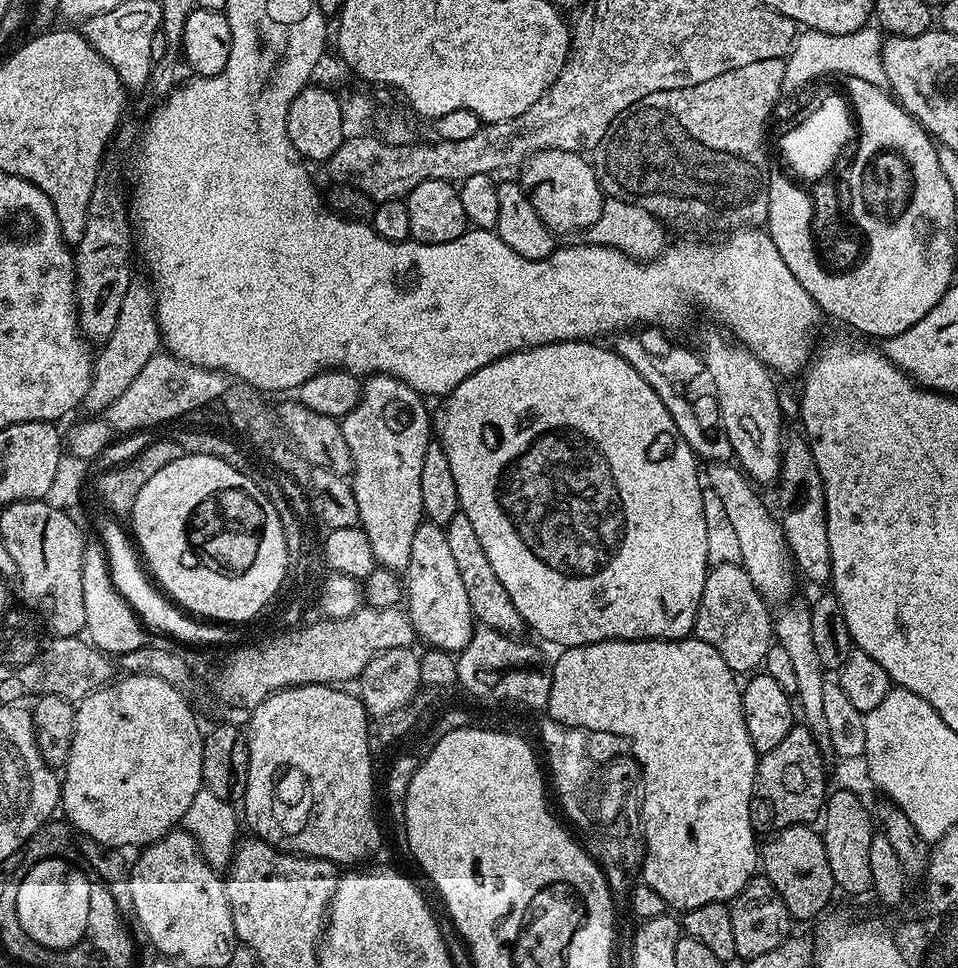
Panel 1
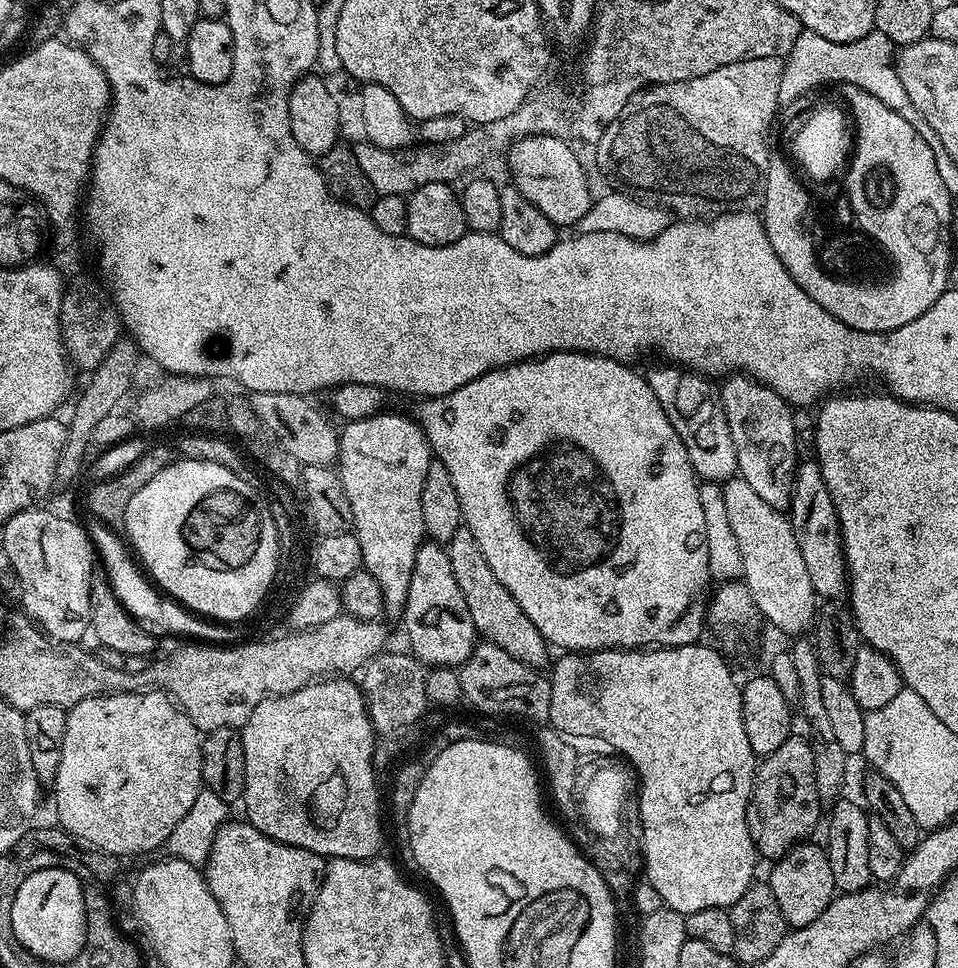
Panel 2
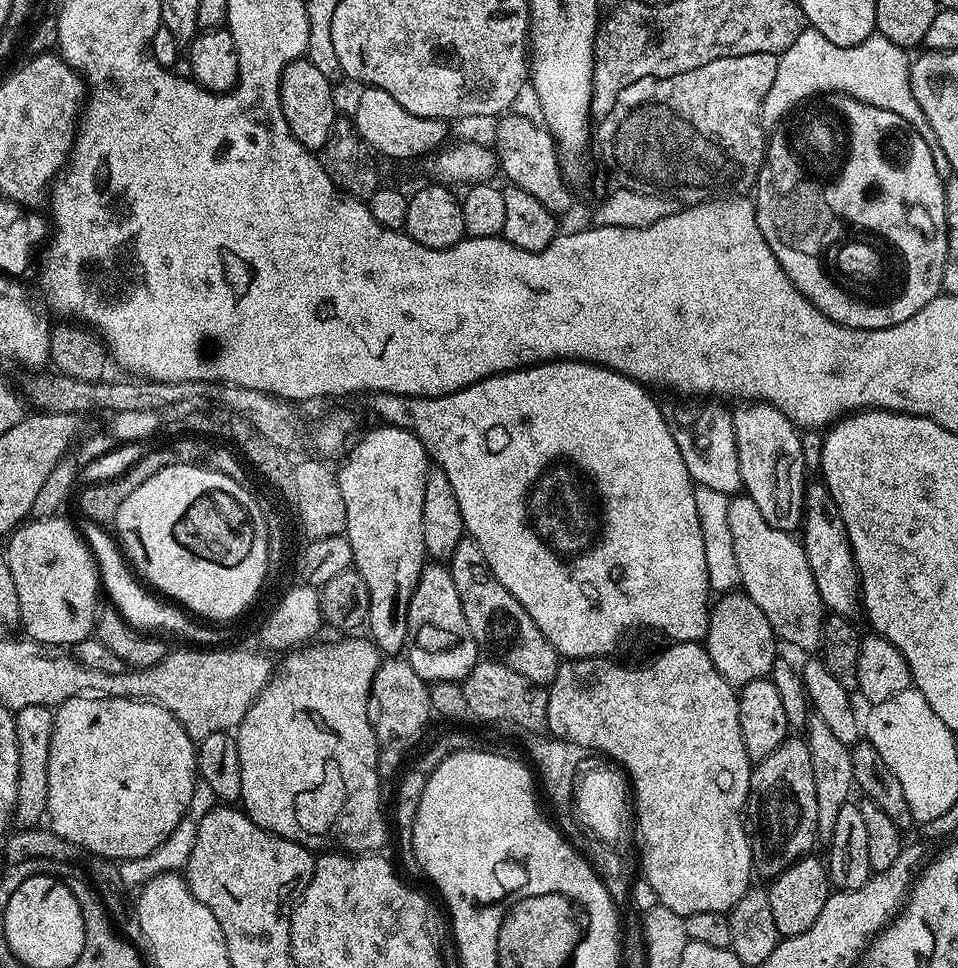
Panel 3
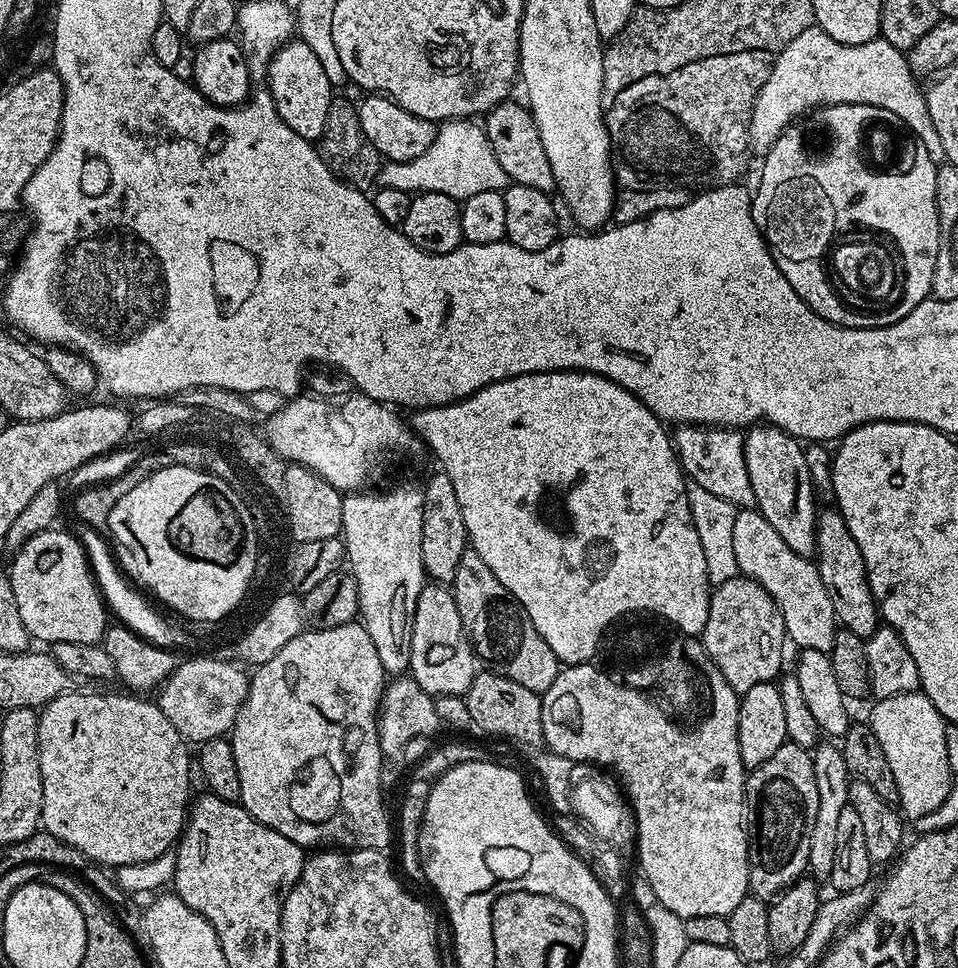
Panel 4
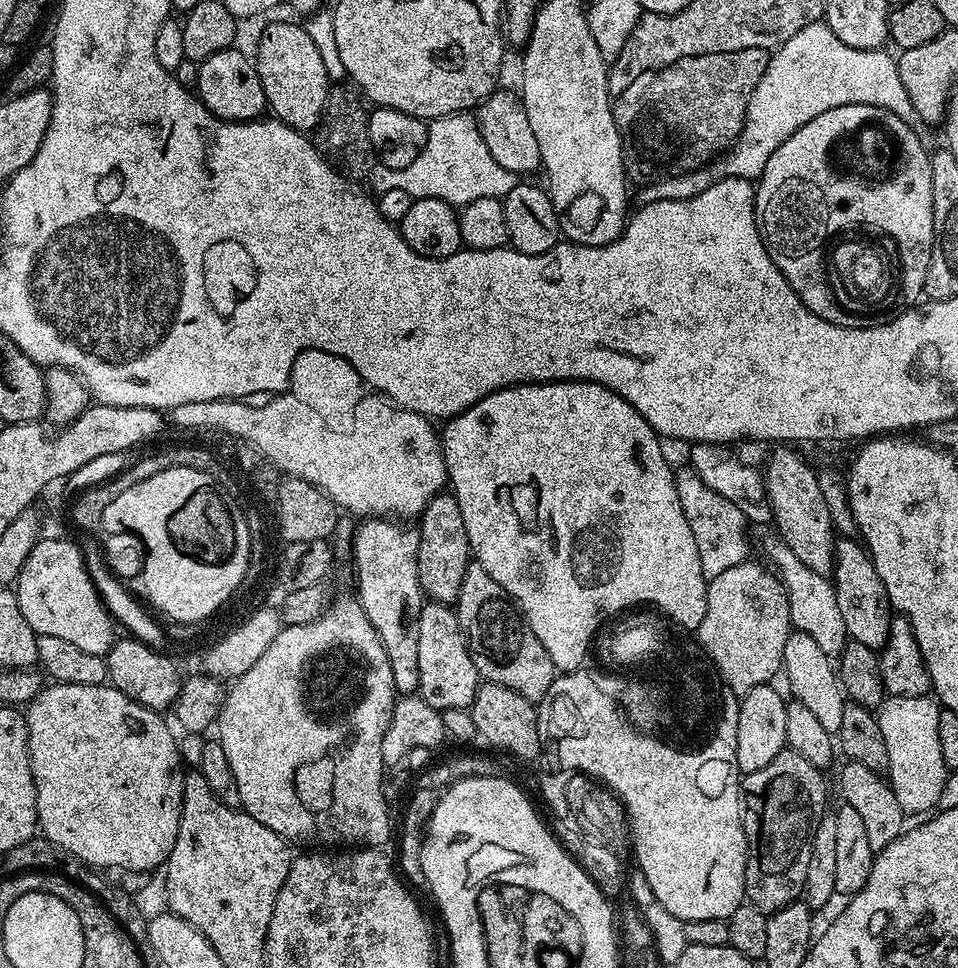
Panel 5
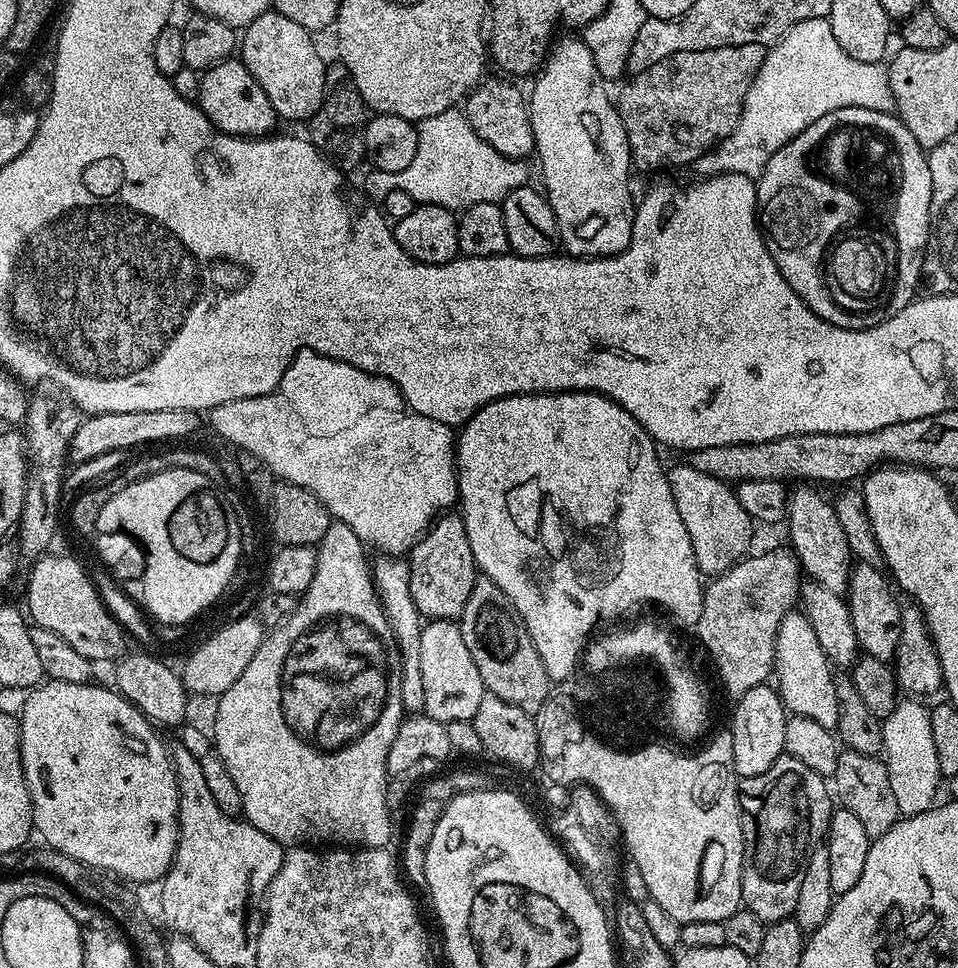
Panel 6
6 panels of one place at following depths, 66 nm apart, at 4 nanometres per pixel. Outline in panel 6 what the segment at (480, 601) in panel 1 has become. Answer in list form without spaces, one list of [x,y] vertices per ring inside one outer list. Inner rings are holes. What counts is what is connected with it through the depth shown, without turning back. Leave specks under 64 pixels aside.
[[[476,579],[458,623],[462,639],[466,641],[466,650],[470,650],[470,658],[474,658],[478,674],[482,674],[485,689],[502,698],[502,702],[536,713],[550,695],[546,666],[542,666],[542,658],[538,658],[538,650],[534,650],[534,642],[516,607],[508,601],[506,594],[502,594],[500,587],[490,579]]]

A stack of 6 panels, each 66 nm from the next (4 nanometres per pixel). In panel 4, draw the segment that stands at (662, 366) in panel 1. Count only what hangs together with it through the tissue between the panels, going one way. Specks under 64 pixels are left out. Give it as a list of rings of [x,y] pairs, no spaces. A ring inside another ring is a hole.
[[[685,424],[674,432],[674,447],[680,457],[680,466],[689,481],[702,490],[710,490],[718,498],[726,498],[736,509],[755,505],[754,486],[750,484],[746,470],[746,458],[739,431],[702,424]]]

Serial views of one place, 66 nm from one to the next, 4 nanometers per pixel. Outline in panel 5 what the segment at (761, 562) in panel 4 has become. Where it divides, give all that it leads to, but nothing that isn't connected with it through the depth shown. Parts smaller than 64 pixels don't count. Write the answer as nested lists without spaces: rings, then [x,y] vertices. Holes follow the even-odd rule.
[[[781,540],[767,544],[766,556],[784,584],[793,627],[799,632],[808,633],[829,658],[837,657],[845,646],[847,632],[843,625],[842,614],[839,613],[838,600],[831,581],[818,574],[816,570],[811,570],[810,566],[803,565]]]

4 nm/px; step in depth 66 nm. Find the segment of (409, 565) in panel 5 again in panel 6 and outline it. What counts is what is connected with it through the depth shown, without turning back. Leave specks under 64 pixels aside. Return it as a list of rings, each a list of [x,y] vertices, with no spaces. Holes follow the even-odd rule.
[[[380,554],[371,565],[372,581],[376,583],[384,611],[388,614],[388,622],[400,650],[400,677],[402,678],[402,706],[405,713],[423,713],[426,693],[422,690],[422,661],[418,659],[420,635],[424,629],[418,606],[414,606],[414,598],[410,598],[410,574],[407,559],[391,554]]]

